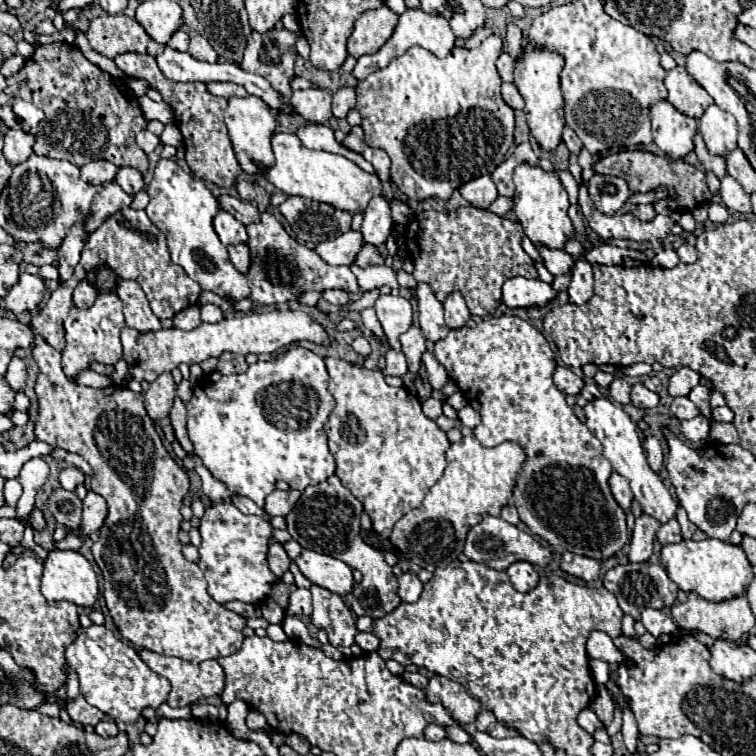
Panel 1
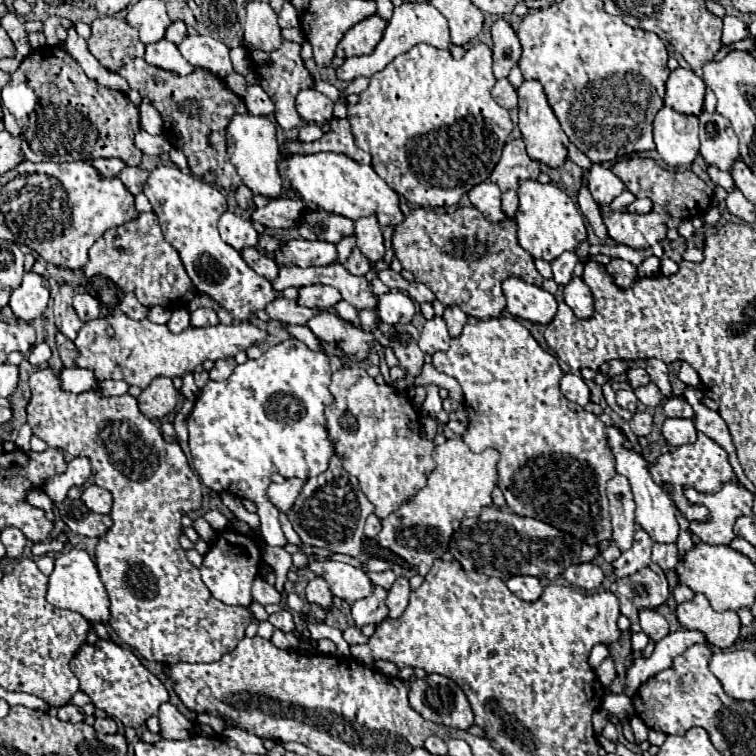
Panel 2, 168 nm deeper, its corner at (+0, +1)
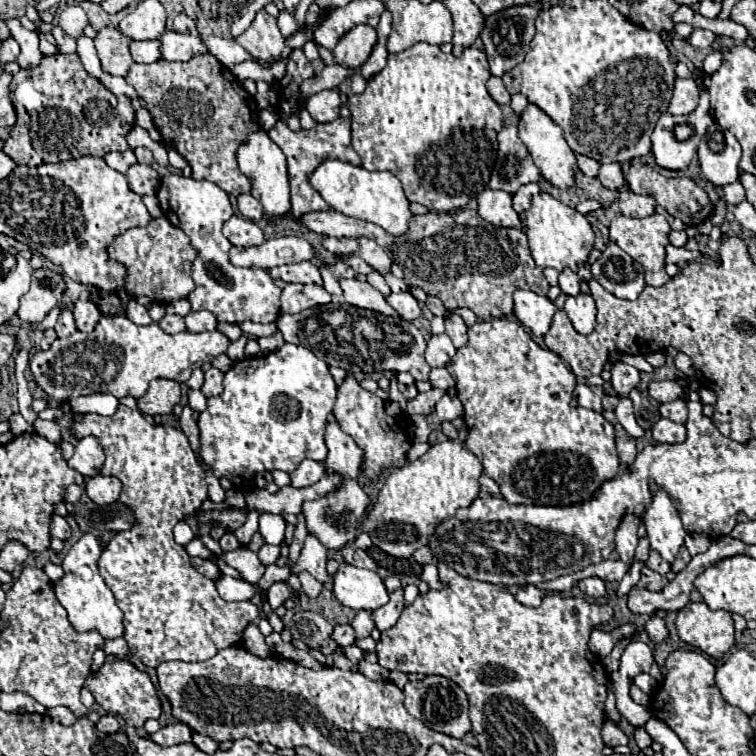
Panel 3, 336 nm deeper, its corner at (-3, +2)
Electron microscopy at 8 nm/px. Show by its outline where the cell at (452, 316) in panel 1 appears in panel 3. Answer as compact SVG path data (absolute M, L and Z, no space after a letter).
M457 313L447 315L445 327L447 327L447 335L451 337L455 347L463 347L467 343L467 325L461 319L461 315L457 315Z

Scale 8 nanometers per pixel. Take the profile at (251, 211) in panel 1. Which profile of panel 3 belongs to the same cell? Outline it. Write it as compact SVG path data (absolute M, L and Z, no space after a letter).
M333 209L311 211L301 217L287 213L285 219L297 221L299 225L319 235L355 239L363 235L377 241L393 257L393 263L403 267L405 283L409 287L419 287L427 295L439 297L449 311L457 307L467 307L485 321L513 313L515 289L531 289L539 295L547 295L549 289L549 283L543 277L543 269L533 263L525 233L521 229L495 227L481 219L479 213L473 209L463 209L459 215L437 211L413 215L409 231L399 237L389 235L385 229L373 223L341 215Z

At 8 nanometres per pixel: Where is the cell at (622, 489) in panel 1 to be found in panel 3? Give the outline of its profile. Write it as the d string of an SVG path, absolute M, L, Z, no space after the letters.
M627 513L623 515L617 531L615 531L615 549L617 553L621 555L621 561L625 563L631 563L633 561L633 553L635 553L635 547L637 547L637 529L639 529L639 523L641 519L633 513Z

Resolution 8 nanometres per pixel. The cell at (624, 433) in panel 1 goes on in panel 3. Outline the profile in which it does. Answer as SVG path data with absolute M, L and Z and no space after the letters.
M651 483L649 489L651 489L651 503L643 515L647 537L651 541L651 549L659 551L665 561L673 563L687 533L681 525L681 517L669 495L661 487L657 487L657 483Z

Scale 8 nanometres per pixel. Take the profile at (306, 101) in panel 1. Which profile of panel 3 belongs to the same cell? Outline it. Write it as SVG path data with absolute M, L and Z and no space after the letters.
M331 89L331 91L319 91L319 93L311 95L307 99L307 105L305 105L305 109L309 111L309 115L317 123L335 121L339 117L339 107L341 107L341 99L339 99L339 93L335 89Z

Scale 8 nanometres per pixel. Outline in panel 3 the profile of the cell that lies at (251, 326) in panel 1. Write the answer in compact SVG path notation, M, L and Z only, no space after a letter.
M103 315L95 327L95 331L91 333L83 333L83 331L75 331L73 335L65 337L65 339L57 339L47 351L37 351L35 357L31 357L31 371L35 375L37 385L53 399L63 401L65 397L79 397L89 395L89 393L113 393L115 397L125 397L125 395L133 395L133 397L141 397L145 395L149 381L151 379L173 379L177 383L183 383L189 379L191 371L201 367L203 363L209 363L213 357L221 355L227 351L227 347L231 345L231 339L225 337L221 331L205 331L205 333L177 333L177 335L167 335L165 331L161 331L161 327L157 323L151 325L135 325L133 321L129 321L125 315Z

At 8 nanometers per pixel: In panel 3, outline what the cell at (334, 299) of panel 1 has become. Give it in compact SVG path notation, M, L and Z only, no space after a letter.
M289 283L281 295L283 313L299 313L303 309L327 305L329 301L331 301L331 295L325 291L325 287L317 287L315 283L311 285Z

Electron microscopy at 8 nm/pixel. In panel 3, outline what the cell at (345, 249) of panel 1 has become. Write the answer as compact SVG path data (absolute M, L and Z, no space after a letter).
M275 237L257 247L233 247L229 257L237 267L271 269L285 263L311 261L315 257L315 247L303 237Z

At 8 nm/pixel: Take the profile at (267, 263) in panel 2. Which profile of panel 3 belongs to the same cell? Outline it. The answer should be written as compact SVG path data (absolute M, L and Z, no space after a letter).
M311 261L273 267L273 269L269 269L269 275L273 279L283 279L287 283L319 283L319 285L323 283L317 265Z

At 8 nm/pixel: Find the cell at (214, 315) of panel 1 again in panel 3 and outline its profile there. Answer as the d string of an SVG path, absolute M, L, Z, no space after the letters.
M195 311L195 313L189 313L185 317L185 323L187 323L187 329L191 333L201 333L201 331L215 331L217 329L217 317L209 311Z

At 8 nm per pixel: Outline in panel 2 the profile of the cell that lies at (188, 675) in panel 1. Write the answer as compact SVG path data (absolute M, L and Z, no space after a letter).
M162 704L160 712L160 734L164 738L172 738L172 740L186 740L192 734L196 734L194 730L180 730L180 712L172 706L172 704Z

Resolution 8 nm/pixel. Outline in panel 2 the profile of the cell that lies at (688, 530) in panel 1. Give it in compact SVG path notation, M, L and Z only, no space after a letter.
M682 530L682 532L680 532L680 536L678 536L678 540L676 540L676 546L678 546L678 560L682 560L682 558L684 558L684 554L694 546L692 534L690 534L690 532L686 532L686 530Z

